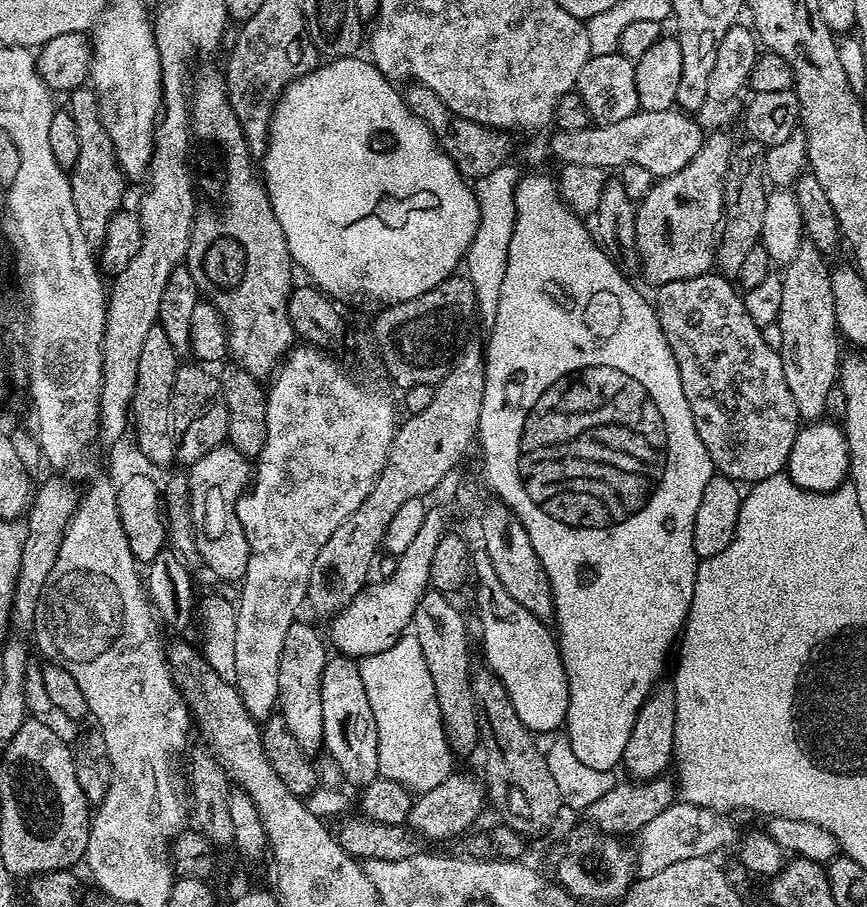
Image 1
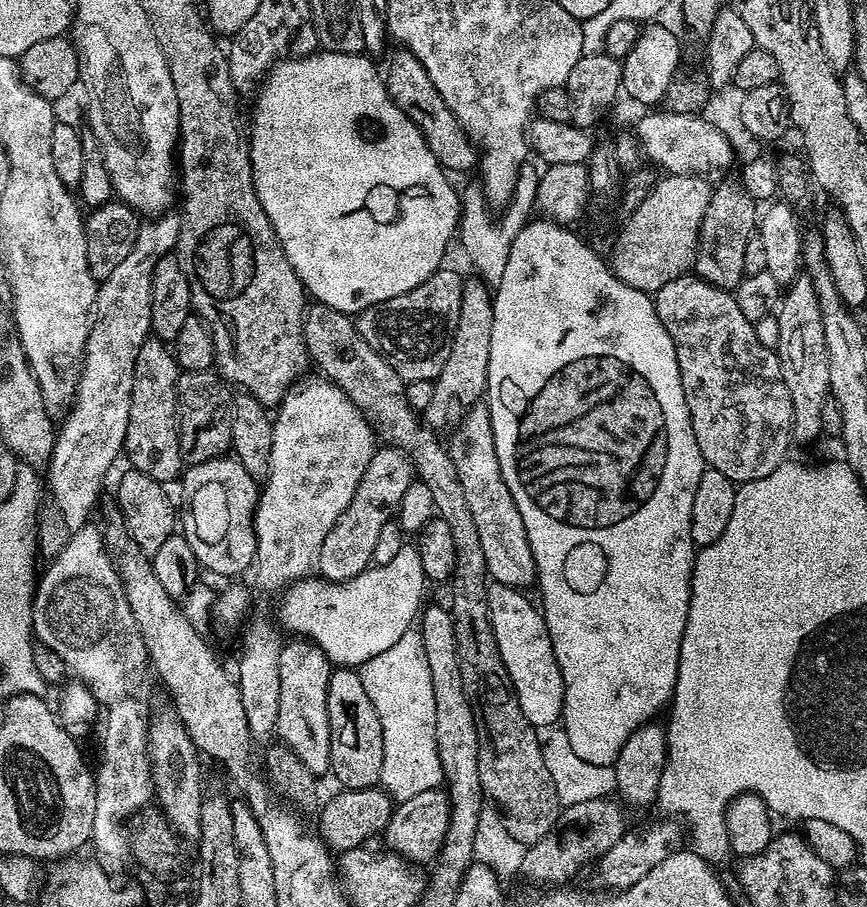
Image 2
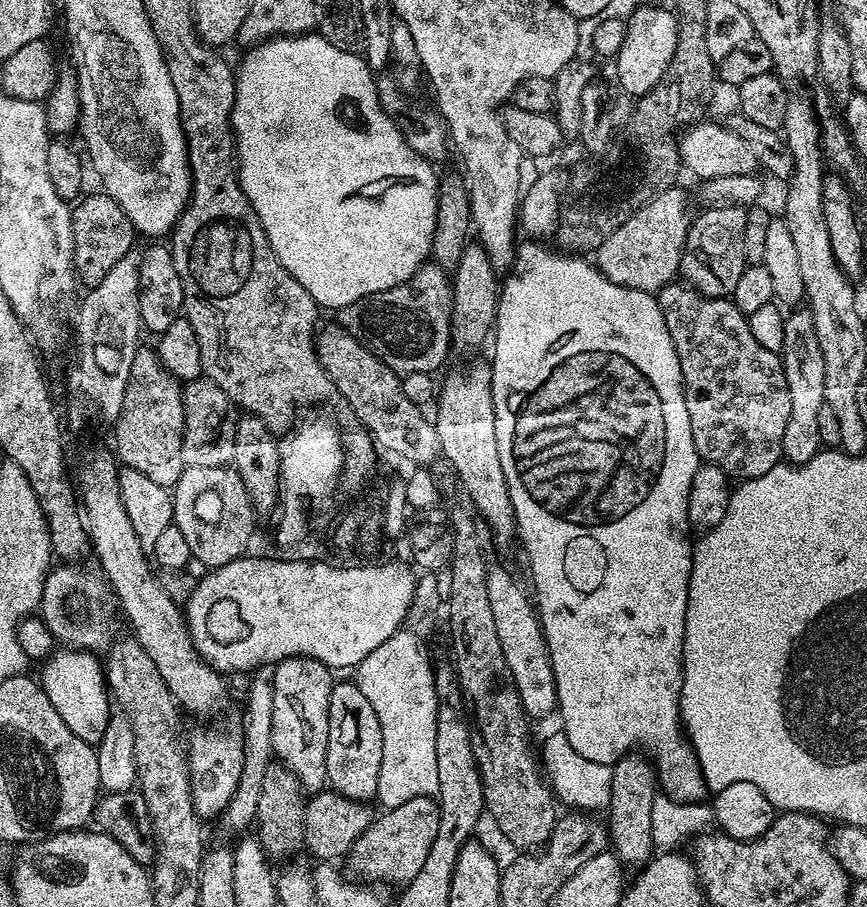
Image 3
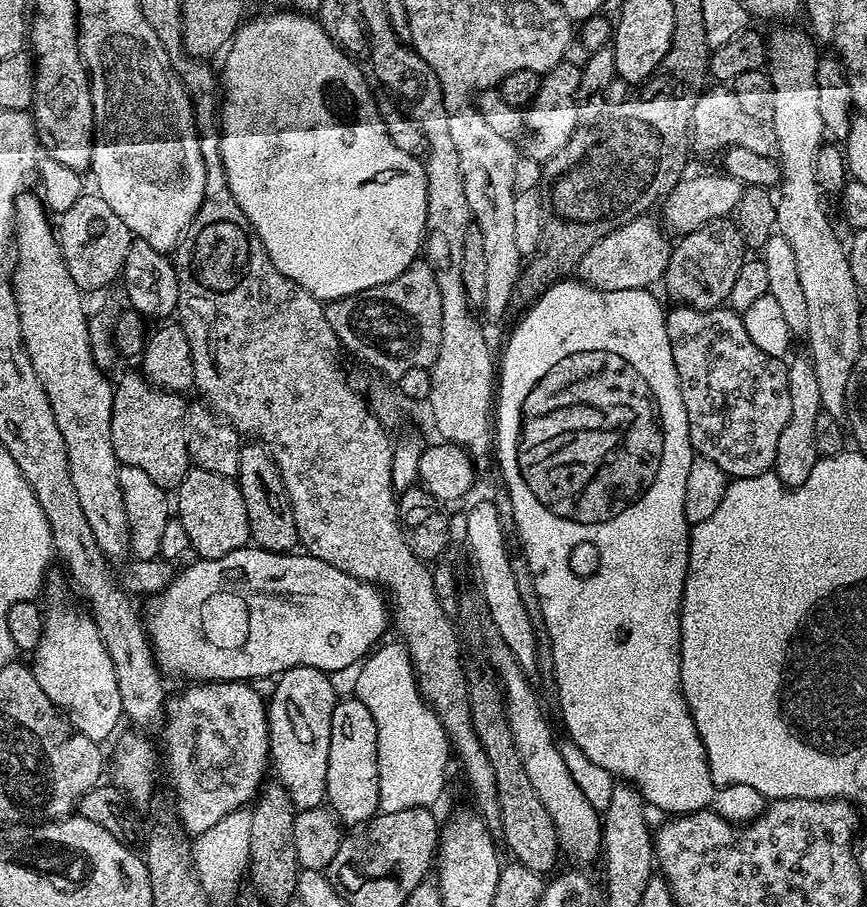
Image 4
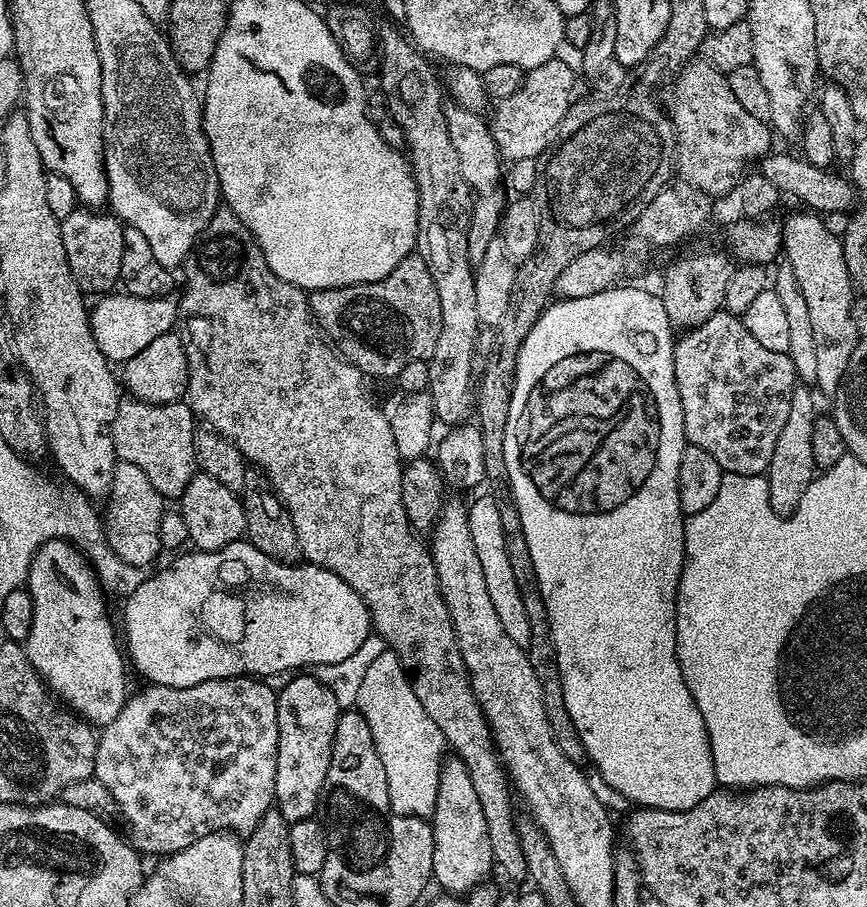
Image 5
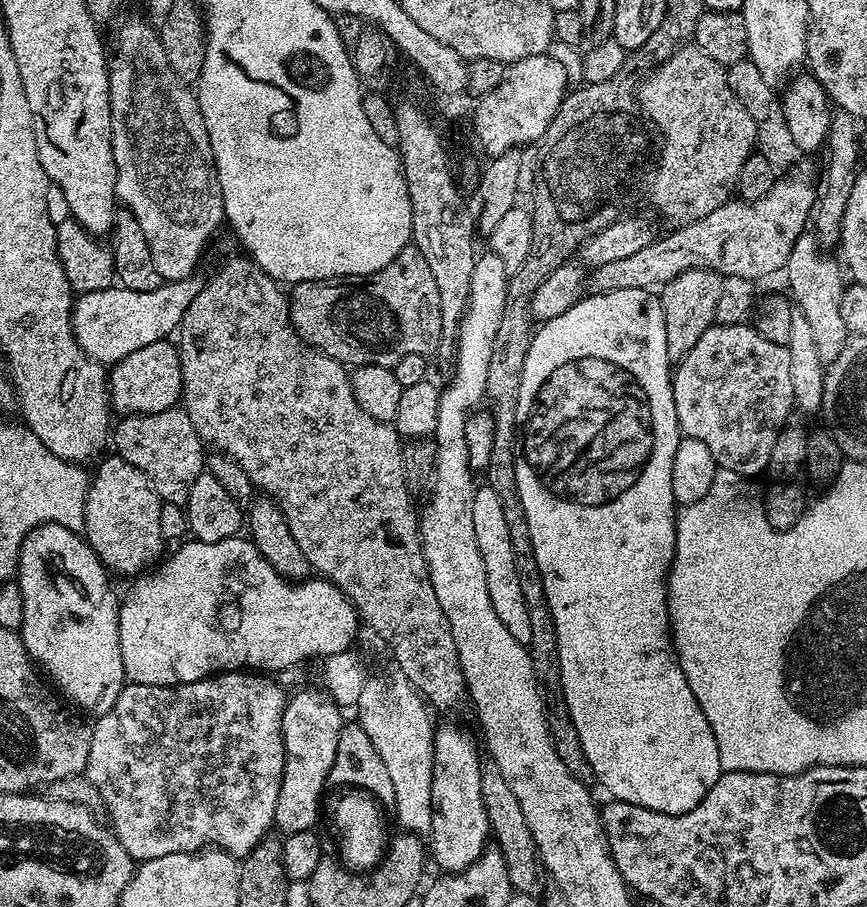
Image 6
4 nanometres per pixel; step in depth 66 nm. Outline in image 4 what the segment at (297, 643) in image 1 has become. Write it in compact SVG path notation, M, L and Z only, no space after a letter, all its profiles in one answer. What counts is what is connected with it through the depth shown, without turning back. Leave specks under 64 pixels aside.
M310 666L291 668L290 670L280 673L278 679L275 681L275 684L277 684L276 689L272 692L272 700L270 696L270 699L266 704L268 710L268 755L271 763L274 765L274 772L276 768L275 779L283 784L284 789L290 794L290 798L298 810L321 807L321 805L325 803L328 794L328 791L326 790L326 762L328 761L328 755L330 754L330 722L332 721L334 706L338 699L338 693L336 693L335 686L332 685L332 680L333 677L329 675L329 673L318 670L317 668L311 668Z

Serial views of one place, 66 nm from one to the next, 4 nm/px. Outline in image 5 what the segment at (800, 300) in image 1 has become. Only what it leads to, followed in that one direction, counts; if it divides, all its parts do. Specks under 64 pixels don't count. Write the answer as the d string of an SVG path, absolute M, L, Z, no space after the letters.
M798 386L793 390L790 398L790 414L786 418L786 426L782 426L782 434L778 434L778 442L774 446L774 458L770 458L770 466L766 473L768 477L768 504L780 516L788 516L794 511L798 502L802 502L802 494L806 494L810 482L818 475L818 469L814 462L814 449L810 443L814 435L814 422L818 415L816 400L812 397L812 392L813 389L808 386Z

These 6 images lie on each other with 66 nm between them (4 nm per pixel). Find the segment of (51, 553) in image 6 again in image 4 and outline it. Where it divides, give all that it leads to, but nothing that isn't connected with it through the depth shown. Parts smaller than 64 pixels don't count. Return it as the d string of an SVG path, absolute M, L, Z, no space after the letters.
M52 570L46 577L46 596L48 592L52 601L48 608L46 604L42 638L34 653L36 664L31 665L31 670L46 698L50 698L77 732L86 734L91 740L104 742L124 716L118 678L114 678L114 662L110 662L110 654L91 615L83 607L75 608L63 600L69 585L61 576Z

